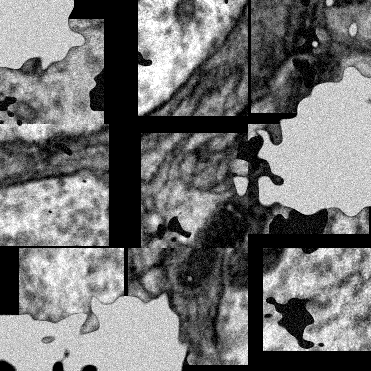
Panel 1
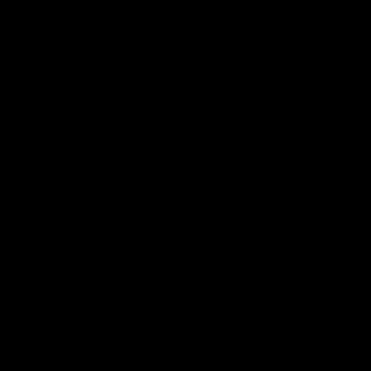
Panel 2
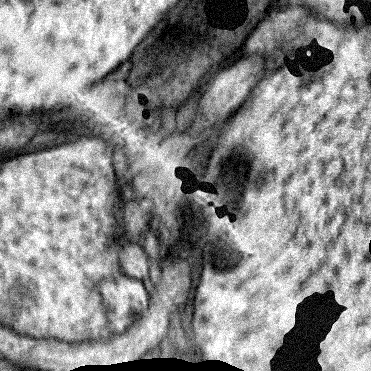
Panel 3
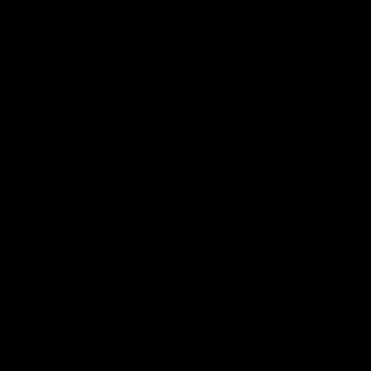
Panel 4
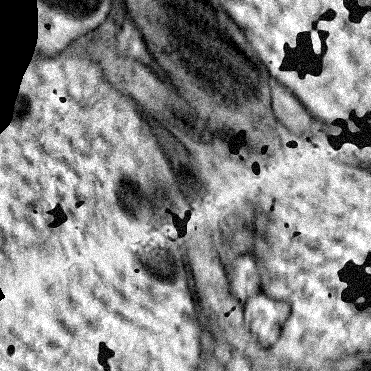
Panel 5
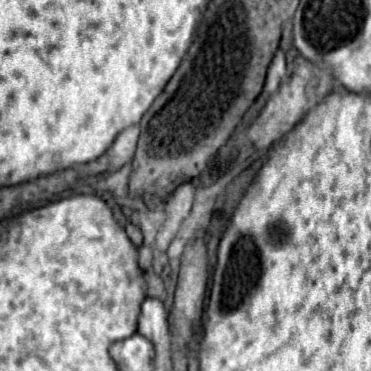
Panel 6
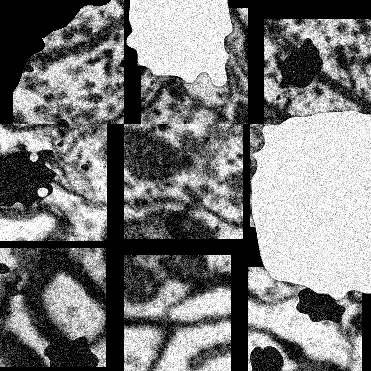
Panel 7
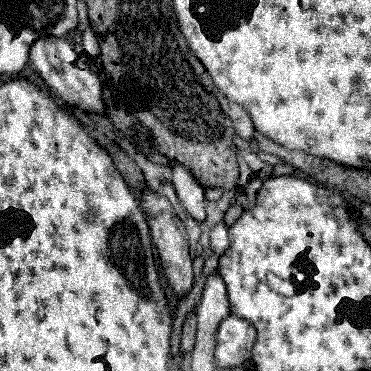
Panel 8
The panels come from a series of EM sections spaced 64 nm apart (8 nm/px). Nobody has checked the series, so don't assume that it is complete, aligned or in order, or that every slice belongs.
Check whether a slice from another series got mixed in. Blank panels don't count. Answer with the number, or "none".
7

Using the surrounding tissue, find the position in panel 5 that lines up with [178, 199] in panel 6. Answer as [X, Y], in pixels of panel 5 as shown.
[225, 156]

